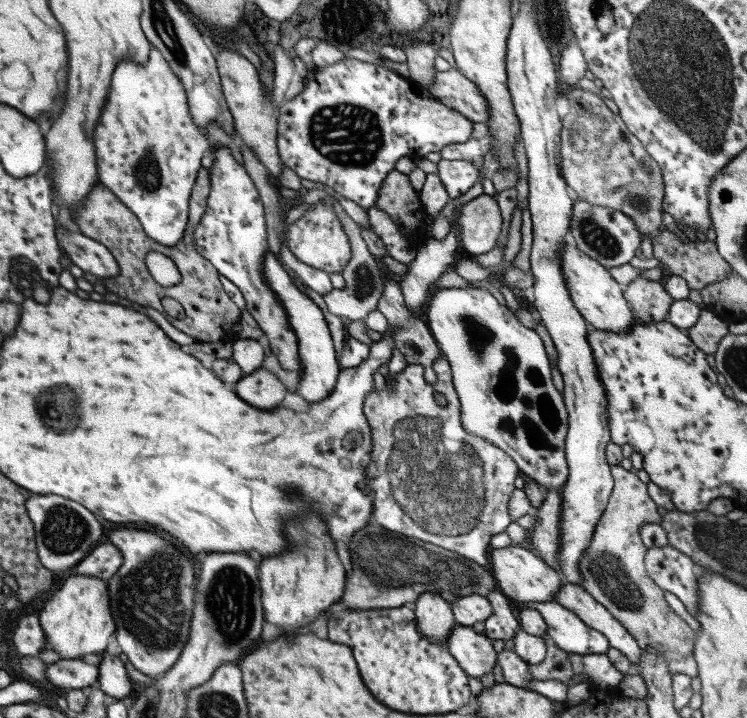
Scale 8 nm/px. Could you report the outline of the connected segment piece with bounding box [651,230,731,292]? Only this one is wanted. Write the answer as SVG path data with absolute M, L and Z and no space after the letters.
M663 230L661 234L653 236L651 240L653 244L653 256L659 258L661 268L669 274L669 276L681 276L687 282L689 290L703 290L707 284L713 282L721 282L721 278L727 276L727 272L731 272L731 266L721 258L721 254L717 252L715 242L699 242L695 238L691 238L687 244L681 244L671 232Z

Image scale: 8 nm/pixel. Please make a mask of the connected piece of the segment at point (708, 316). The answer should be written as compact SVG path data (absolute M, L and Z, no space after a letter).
M701 310L697 322L691 328L687 328L685 332L699 350L703 350L705 354L715 354L721 338L729 334L727 326L729 326L729 322L721 320L715 312Z

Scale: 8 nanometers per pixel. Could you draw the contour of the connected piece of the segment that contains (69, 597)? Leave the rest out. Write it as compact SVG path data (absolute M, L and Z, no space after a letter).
M71 574L39 612L39 626L45 634L49 650L57 652L61 660L81 660L85 654L105 654L107 642L115 634L109 602L109 588L105 580Z

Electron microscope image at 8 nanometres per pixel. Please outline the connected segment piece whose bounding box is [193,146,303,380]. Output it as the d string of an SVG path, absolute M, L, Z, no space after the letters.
M217 146L217 148L211 148L211 152L213 152L213 164L209 170L211 188L209 188L209 198L207 198L207 210L203 218L199 220L199 226L195 226L193 244L199 250L199 254L205 256L221 276L225 276L237 286L237 290L241 292L245 300L245 310L251 314L251 318L259 324L259 328L267 336L271 354L277 356L283 370L295 372L297 378L301 380L303 368L299 362L297 336L287 322L283 306L277 302L273 292L265 286L263 274L261 274L263 270L261 260L269 248L263 202L251 178L231 158L227 148Z

